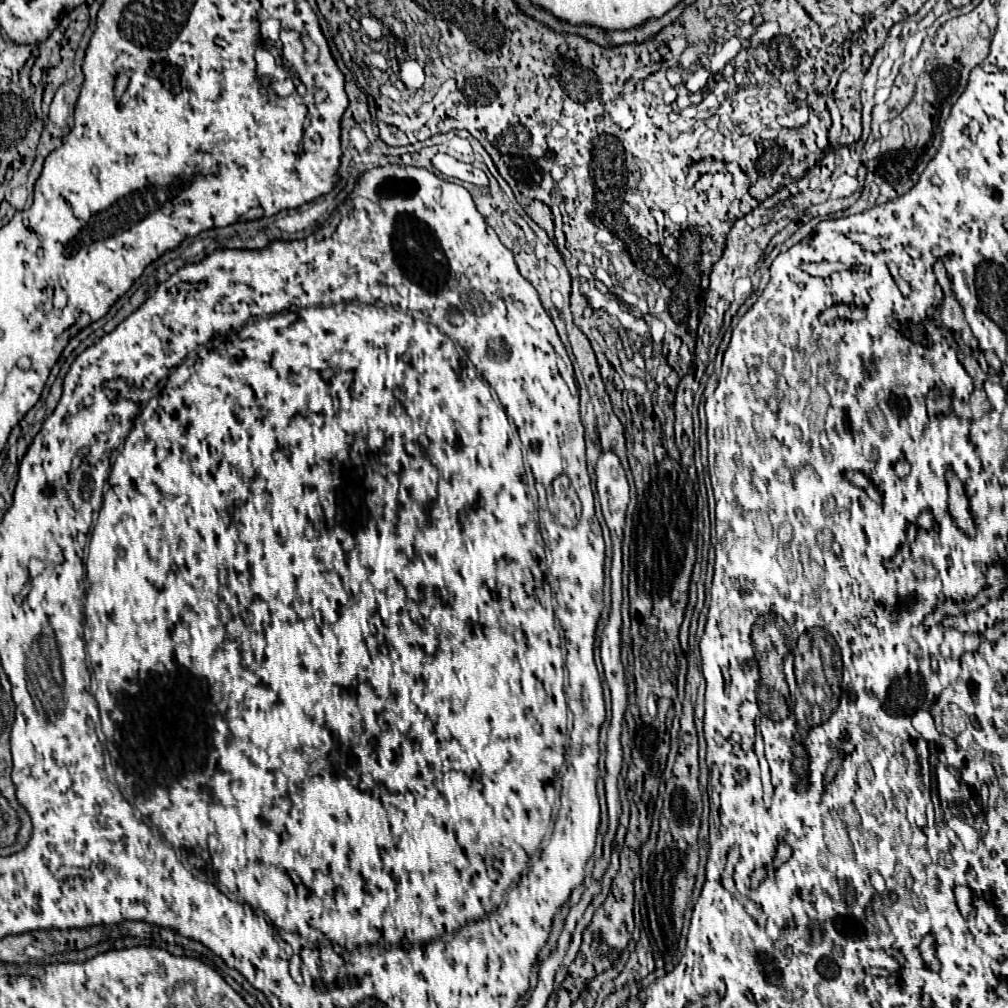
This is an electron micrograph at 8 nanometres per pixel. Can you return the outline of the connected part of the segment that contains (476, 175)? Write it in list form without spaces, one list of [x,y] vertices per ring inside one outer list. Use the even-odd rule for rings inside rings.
[[[443,153],[435,155],[433,157],[433,165],[439,171],[443,171],[445,175],[457,177],[461,181],[469,181],[469,183],[479,185],[479,187],[489,187],[489,179],[487,179],[487,175],[481,169],[477,169],[473,165],[467,165],[467,163],[461,163],[461,161],[455,161],[449,155],[443,155]]]

